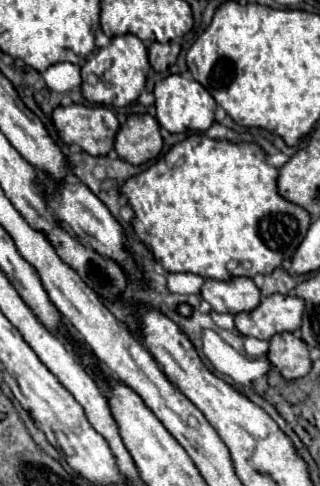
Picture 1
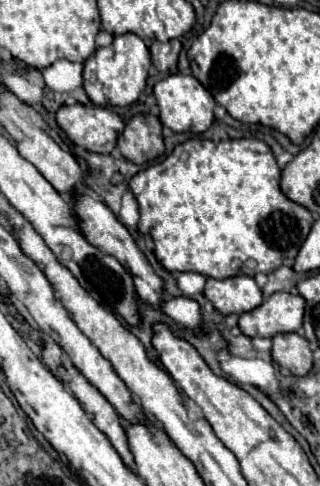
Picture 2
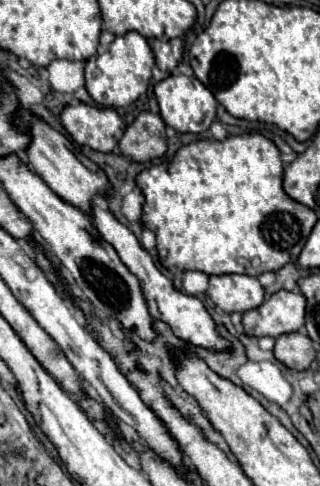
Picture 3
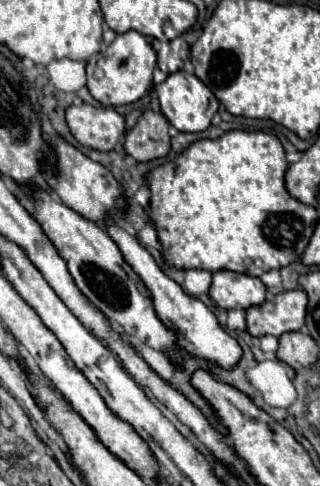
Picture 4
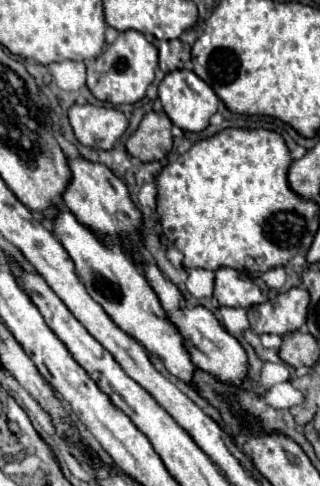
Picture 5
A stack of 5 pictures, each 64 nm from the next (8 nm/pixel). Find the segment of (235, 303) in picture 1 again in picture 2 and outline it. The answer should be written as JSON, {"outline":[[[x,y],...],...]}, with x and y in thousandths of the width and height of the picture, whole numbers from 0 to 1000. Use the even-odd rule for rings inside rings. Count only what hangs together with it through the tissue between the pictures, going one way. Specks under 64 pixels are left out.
{"outline":[[[725,568],[706,576],[650,572],[638,609],[694,646],[781,642],[819,621],[819,597],[800,588],[788,568]]]}

